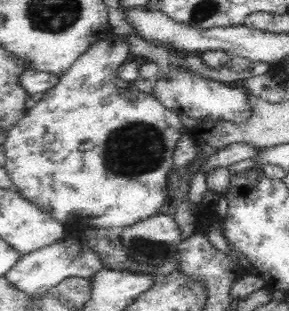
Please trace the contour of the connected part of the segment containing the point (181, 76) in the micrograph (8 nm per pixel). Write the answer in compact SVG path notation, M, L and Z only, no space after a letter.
M178 71L171 79L159 78L153 92L164 106L179 115L187 114L195 119L211 120L212 122L246 122L252 118L252 105L248 101L250 92L242 85L226 86Z

